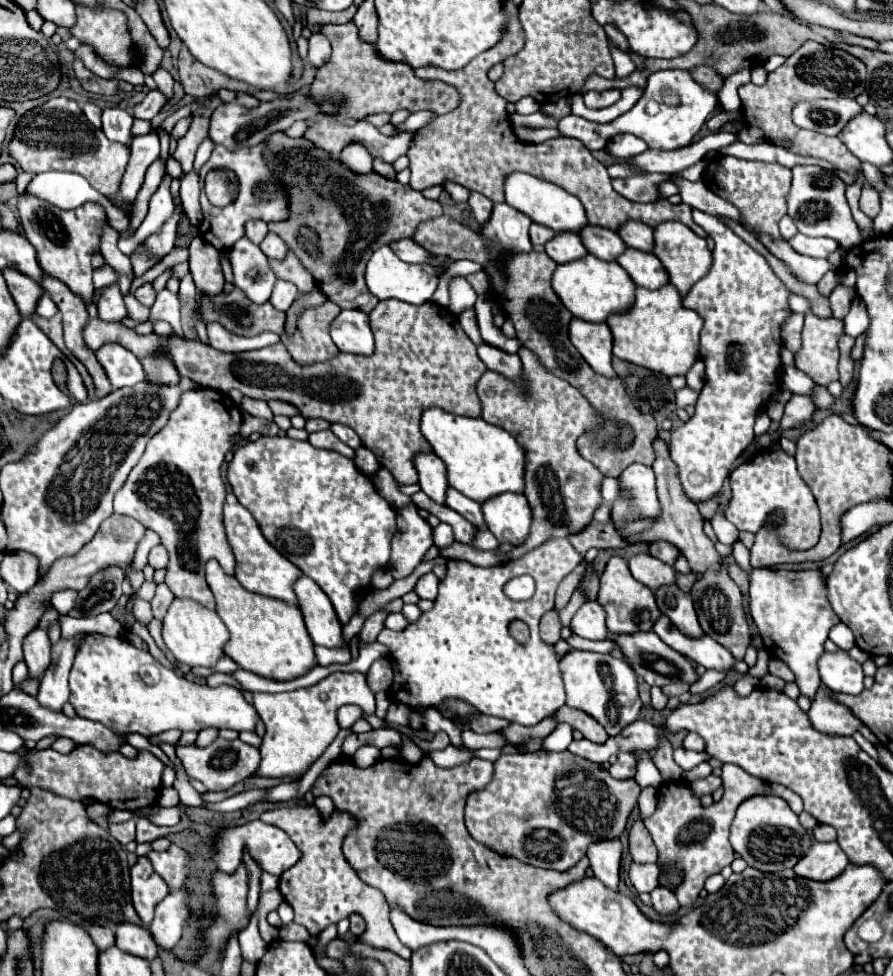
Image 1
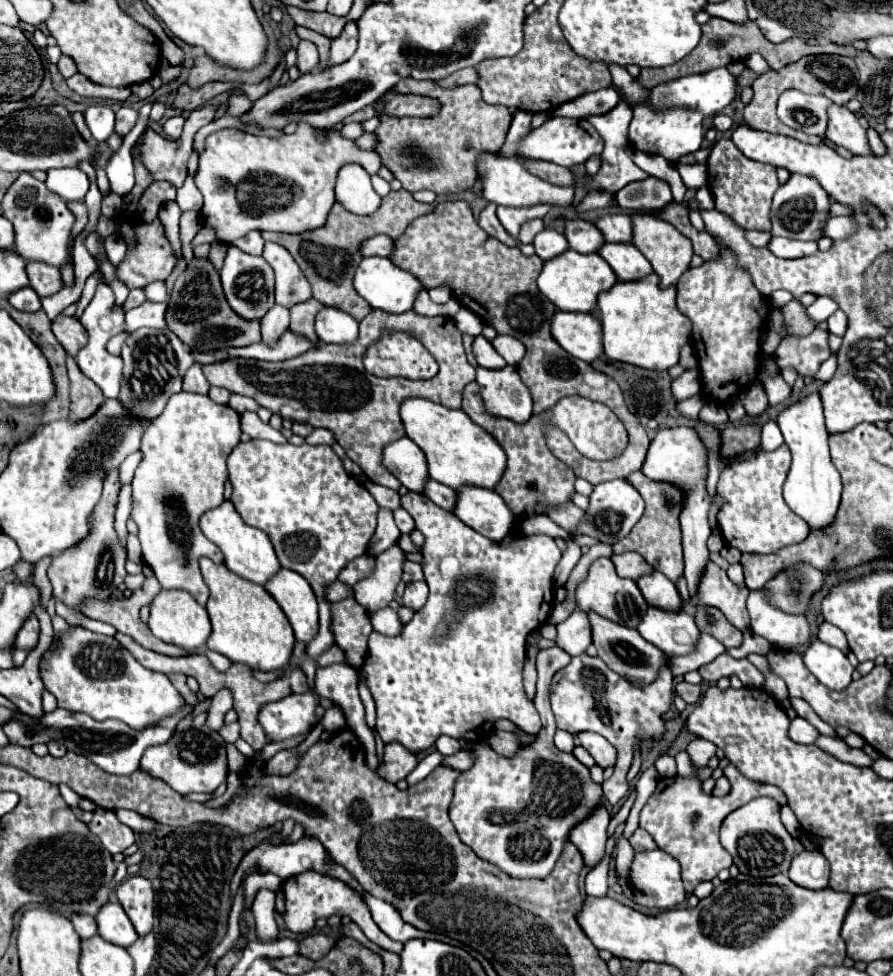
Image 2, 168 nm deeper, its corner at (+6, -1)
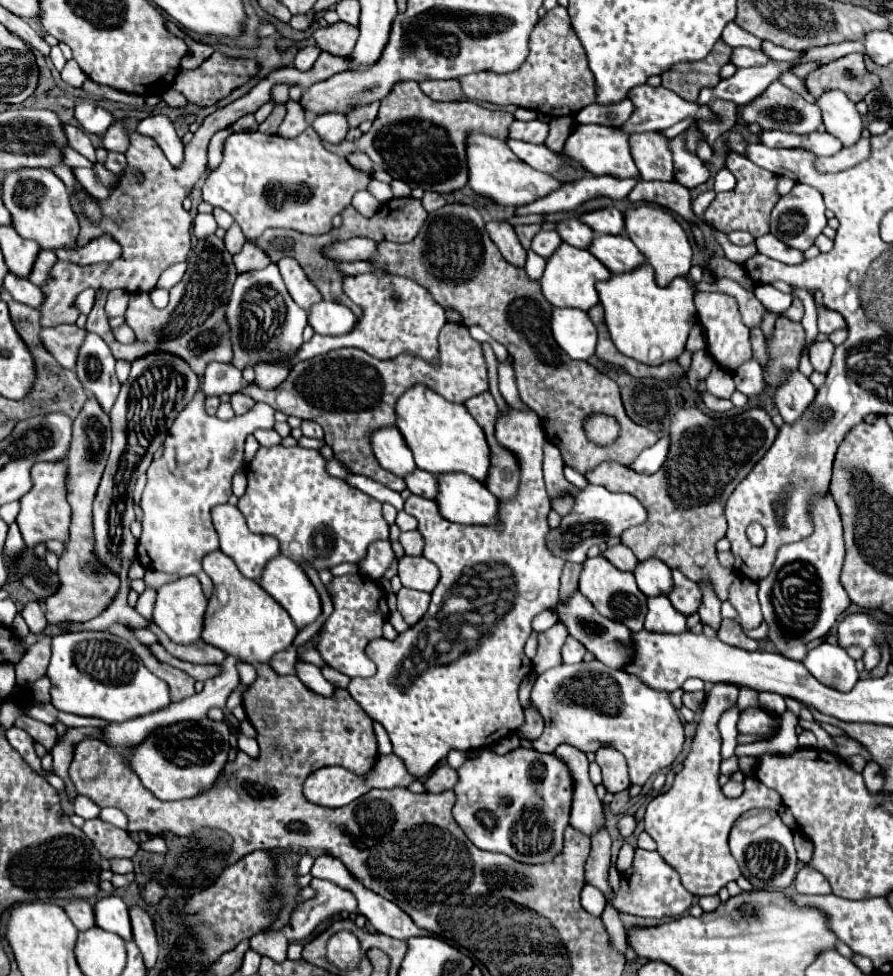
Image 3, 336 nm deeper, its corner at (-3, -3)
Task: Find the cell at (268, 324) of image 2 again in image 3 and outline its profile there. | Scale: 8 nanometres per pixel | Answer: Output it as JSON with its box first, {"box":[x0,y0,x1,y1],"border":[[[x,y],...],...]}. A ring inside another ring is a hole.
{"box":[255,359,291,387],"border":[[[283,359],[279,363],[261,361],[259,365],[255,365],[255,383],[261,387],[277,387],[287,377],[289,369],[291,369],[289,359]]]}

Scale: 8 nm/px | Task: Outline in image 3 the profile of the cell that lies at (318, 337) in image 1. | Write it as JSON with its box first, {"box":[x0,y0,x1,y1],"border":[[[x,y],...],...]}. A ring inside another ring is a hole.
{"box":[85,235,237,373],"border":[[[215,235],[197,241],[187,259],[187,271],[183,279],[171,289],[171,299],[165,309],[155,309],[149,293],[145,291],[129,294],[129,303],[124,315],[127,325],[135,331],[137,341],[133,345],[121,345],[113,339],[109,320],[104,307],[108,292],[101,289],[95,293],[95,305],[87,315],[85,329],[87,332],[101,335],[115,359],[133,361],[133,357],[141,357],[141,353],[153,353],[157,349],[165,349],[169,353],[177,353],[189,365],[193,365],[195,373],[203,373],[207,363],[233,361],[233,345],[231,345],[231,329],[225,317],[225,309],[229,303],[229,293],[233,281],[237,277],[237,269],[231,253],[225,249],[223,241]]]}

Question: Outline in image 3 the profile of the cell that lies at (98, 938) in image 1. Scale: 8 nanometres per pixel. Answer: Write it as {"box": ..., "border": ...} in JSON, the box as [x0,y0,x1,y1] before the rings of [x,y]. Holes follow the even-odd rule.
{"box":[65,901,95,931],"border":[[[71,901],[65,907],[65,911],[79,931],[87,931],[87,929],[95,927],[95,913],[93,913],[93,907],[89,901]]]}

